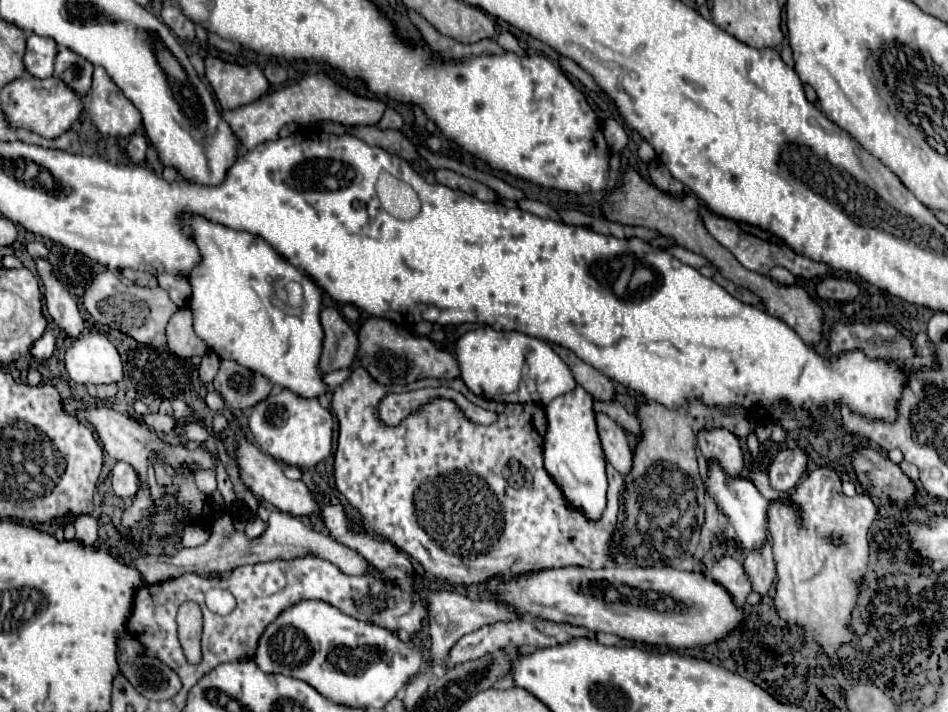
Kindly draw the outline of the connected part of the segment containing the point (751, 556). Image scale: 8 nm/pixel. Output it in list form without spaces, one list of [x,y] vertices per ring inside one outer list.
[[[772,540],[760,548],[760,552],[746,552],[744,568],[752,580],[752,588],[766,594],[776,578],[776,562],[772,560]]]

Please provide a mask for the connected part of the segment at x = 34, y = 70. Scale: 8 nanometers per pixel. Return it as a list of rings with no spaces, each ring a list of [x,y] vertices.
[[[36,34],[28,36],[24,64],[32,76],[36,76],[36,78],[52,76],[54,58],[56,58],[56,42],[52,38],[42,38]]]

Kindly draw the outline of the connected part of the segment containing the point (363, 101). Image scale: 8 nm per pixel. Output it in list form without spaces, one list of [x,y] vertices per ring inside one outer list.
[[[326,72],[310,74],[302,82],[296,82],[292,86],[278,88],[264,98],[258,98],[256,102],[250,102],[242,108],[222,112],[224,120],[232,126],[234,134],[238,136],[240,144],[244,148],[256,148],[256,144],[262,144],[264,140],[278,140],[278,130],[286,126],[288,122],[296,124],[310,124],[314,120],[332,120],[340,122],[344,126],[358,126],[358,124],[372,124],[376,126],[380,118],[384,116],[384,110],[388,106],[378,98],[364,98],[348,88],[340,86],[334,78],[330,78]]]

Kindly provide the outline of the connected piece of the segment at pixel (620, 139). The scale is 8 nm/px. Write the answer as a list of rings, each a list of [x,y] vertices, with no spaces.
[[[614,118],[604,120],[602,132],[604,132],[604,136],[606,136],[606,142],[608,142],[610,150],[614,150],[614,152],[622,150],[622,148],[626,146],[626,142],[628,142],[624,128],[622,128],[622,126],[620,126],[620,124],[618,124]]]

